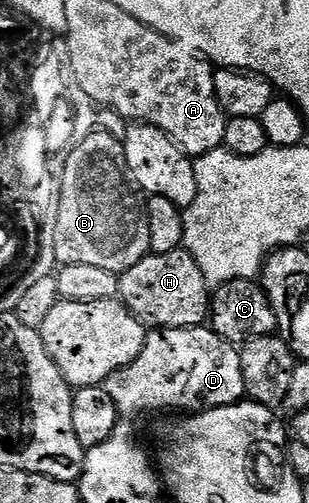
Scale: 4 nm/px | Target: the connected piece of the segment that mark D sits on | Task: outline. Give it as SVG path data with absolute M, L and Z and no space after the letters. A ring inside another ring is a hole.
M209 327L150 329L144 351L128 367L110 376L104 387L123 418L161 409L182 409L178 411L193 415L203 409L234 405L246 397L239 346L228 343Z

